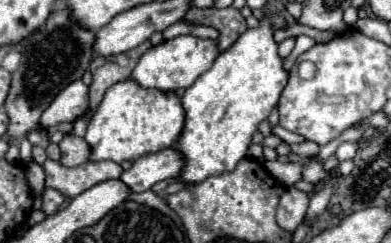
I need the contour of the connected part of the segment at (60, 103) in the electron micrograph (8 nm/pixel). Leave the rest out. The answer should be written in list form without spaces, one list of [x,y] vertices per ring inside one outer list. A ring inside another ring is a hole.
[[[83,80],[71,82],[65,90],[61,90],[61,94],[57,94],[57,98],[53,98],[45,114],[41,114],[41,126],[51,128],[57,126],[59,122],[75,122],[85,114],[87,106],[89,86],[85,86]]]

